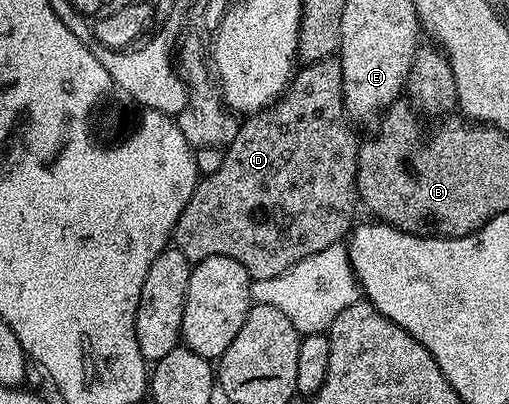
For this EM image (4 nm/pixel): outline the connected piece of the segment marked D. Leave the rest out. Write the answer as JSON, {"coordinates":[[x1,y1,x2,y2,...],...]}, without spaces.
{"coordinates":[[340,59,314,60,304,65,305,69,298,71,289,82,289,87,282,92,281,97,264,108,261,112,253,112,246,124,242,123,237,129,233,141,224,149,222,165,219,170,210,176,198,179,197,188,191,194,187,206,183,206,183,214,179,214,179,222,175,222,171,237,172,247,178,248,183,255,196,262,203,258,222,256,223,258,235,258,243,270,253,280,263,278,275,278,275,274,283,274,295,262,307,258,311,254,319,254,319,250,327,250,327,246,336,244,346,239,347,233,354,227,353,215,359,209,359,197,357,195,357,150,359,147,358,137,353,137,349,129,350,117,345,111,345,99,343,98,343,70]]}

